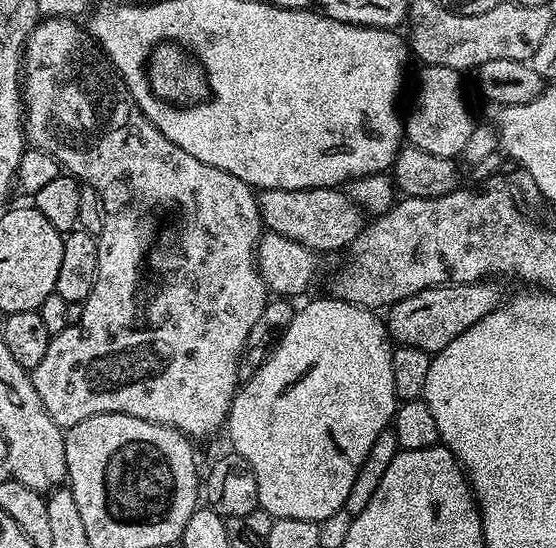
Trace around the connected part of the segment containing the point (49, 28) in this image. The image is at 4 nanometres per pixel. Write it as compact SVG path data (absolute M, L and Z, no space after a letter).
M44 17L33 28L33 32L29 36L27 46L23 50L23 61L21 63L22 78L21 78L21 101L23 103L23 132L27 136L27 141L34 149L44 150L52 156L59 159L62 169L71 177L79 179L80 183L92 186L101 196L103 201L103 227L97 236L99 247L97 248L97 280L93 284L93 292L89 292L89 296L83 302L83 311L81 312L81 320L77 326L66 326L62 332L54 335L49 344L49 348L45 348L45 357L41 360L41 364L37 364L35 370L30 371L31 379L33 380L33 388L37 388L37 396L41 396L41 404L45 404L45 412L49 412L49 416L60 428L66 428L73 424L81 424L81 420L89 420L89 416L97 416L98 414L128 414L129 416L137 416L141 420L149 420L150 422L159 422L163 426L172 426L175 430L182 430L188 438L198 440L198 438L207 438L210 434L215 434L224 429L227 421L227 413L231 410L231 402L235 398L235 391L241 385L239 376L239 357L243 355L249 343L252 341L251 333L253 326L260 319L262 310L265 309L269 301L269 291L267 285L263 282L263 277L259 275L259 263L255 260L255 250L259 246L259 239L265 233L265 227L261 220L261 212L259 211L259 200L256 191L249 184L245 184L241 180L237 180L237 176L233 176L229 172L221 172L221 168L213 168L209 164L201 164L201 160L197 160L194 156L189 156L189 152L185 152L185 148L177 148L177 144L173 144L173 140L169 140L157 127L146 118L141 112L141 108L133 100L133 96L127 90L127 85L123 83L123 77L116 72L115 67L107 61L102 50L99 49L94 38L86 29L79 27L80 23L73 18L49 18Z

